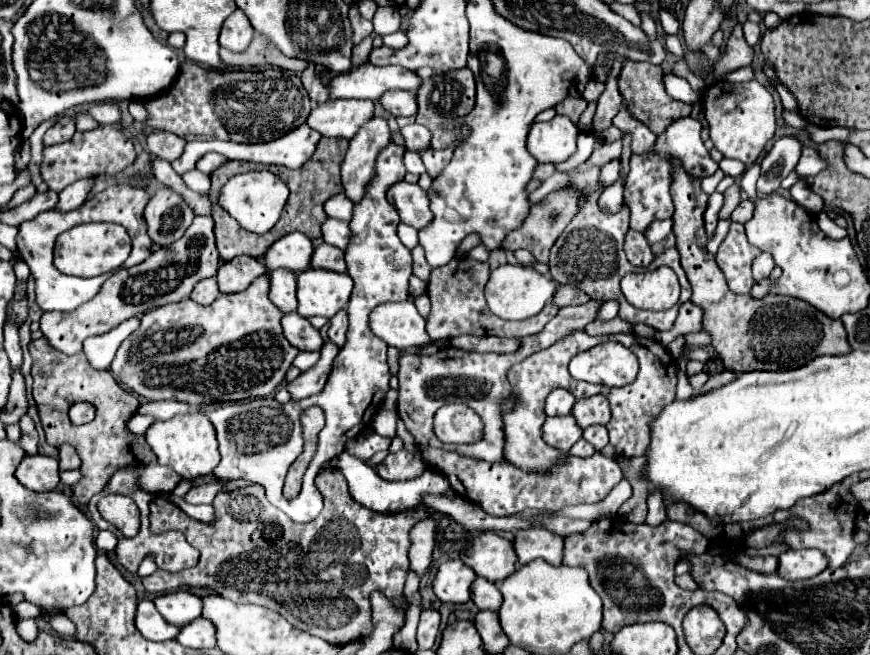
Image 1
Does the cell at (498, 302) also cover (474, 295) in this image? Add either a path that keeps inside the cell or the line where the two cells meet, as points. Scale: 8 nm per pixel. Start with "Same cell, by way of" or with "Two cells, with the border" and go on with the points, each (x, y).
Two cells, with the border (491, 272), (484, 290), (485, 299), (490, 312), (498, 316), (498, 318), (509, 321), (527, 320), (539, 314), (542, 308), (551, 301)

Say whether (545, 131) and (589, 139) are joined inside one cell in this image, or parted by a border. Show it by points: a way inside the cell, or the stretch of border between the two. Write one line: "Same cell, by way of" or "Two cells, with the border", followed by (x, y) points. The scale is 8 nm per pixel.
Two cells, with the border (553, 163), (565, 162), (577, 151), (577, 140), (579, 134), (581, 133)

